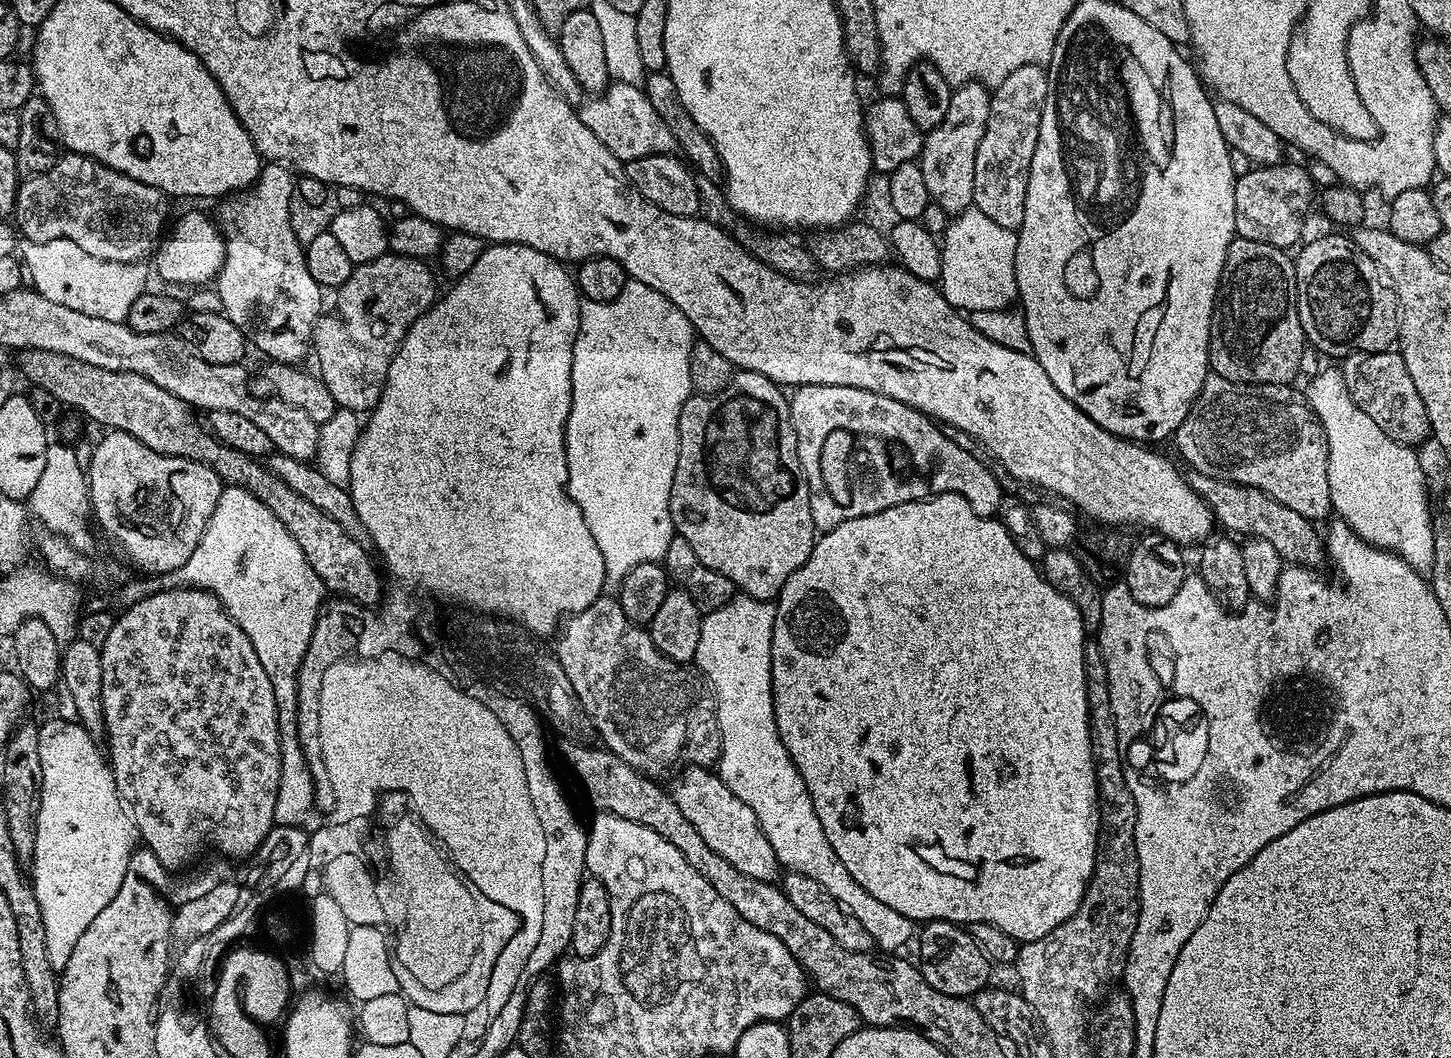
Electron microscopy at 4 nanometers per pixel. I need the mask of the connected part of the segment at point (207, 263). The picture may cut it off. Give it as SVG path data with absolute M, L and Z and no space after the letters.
M188 212L174 224L171 225L172 233L170 228L155 249L155 275L157 272L168 284L211 285L219 277L224 265L224 233L220 231L219 223L204 212Z

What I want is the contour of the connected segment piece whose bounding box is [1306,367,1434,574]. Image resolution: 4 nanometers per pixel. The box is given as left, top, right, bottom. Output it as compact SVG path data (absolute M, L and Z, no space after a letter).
M1326 368L1310 382L1306 400L1326 434L1328 444L1327 477L1333 511L1354 530L1359 537L1376 548L1386 549L1402 557L1421 574L1431 573L1434 562L1434 527L1422 464L1411 445L1398 443L1364 410L1357 406L1349 394L1345 376L1339 368Z

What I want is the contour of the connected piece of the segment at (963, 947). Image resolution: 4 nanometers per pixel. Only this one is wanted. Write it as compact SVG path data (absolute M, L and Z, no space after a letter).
M934 920L923 925L924 928L919 929L918 940L920 936L920 960L918 959L918 967L922 978L930 986L934 986L934 990L938 990L947 996L958 996L961 998L975 997L976 993L982 989L989 987L994 971L992 961L988 960L982 954L982 950L978 950L976 940L972 936L971 931L965 930L961 925L951 924L945 920Z

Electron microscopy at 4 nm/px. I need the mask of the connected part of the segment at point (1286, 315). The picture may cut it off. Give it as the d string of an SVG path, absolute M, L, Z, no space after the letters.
M1236 236L1226 250L1208 343L1208 366L1235 384L1291 385L1304 360L1306 337L1296 305L1296 266L1283 248Z

